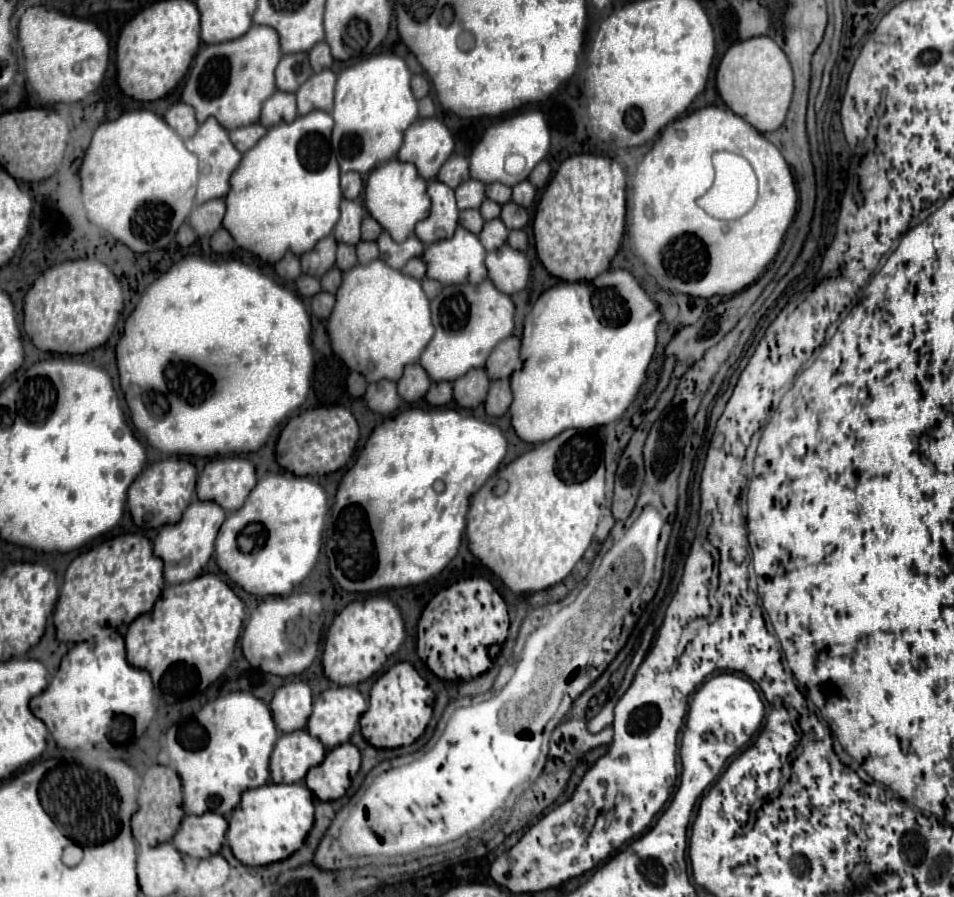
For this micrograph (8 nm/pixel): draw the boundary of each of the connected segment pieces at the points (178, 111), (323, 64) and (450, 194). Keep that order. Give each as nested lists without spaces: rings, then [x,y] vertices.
[[[178,102],[174,104],[166,114],[164,114],[164,120],[186,140],[186,138],[192,138],[198,130],[198,122],[194,118],[194,108],[184,104],[184,102]]]
[[[326,42],[316,44],[316,46],[308,52],[308,56],[310,56],[310,66],[312,66],[314,72],[322,72],[322,70],[330,68],[332,62],[334,62],[334,58],[332,58],[332,54],[330,54],[330,46],[328,46]]]
[[[432,180],[428,186],[428,194],[432,198],[430,216],[418,222],[414,232],[424,244],[452,238],[458,226],[458,208],[454,200],[454,190],[438,180]]]

